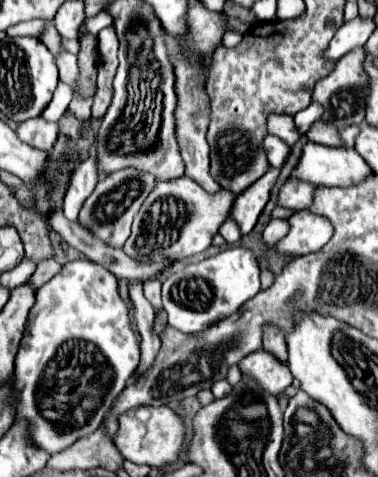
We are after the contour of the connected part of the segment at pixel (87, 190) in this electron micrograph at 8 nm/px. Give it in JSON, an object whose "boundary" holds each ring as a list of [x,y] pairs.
{"boundary":[[[91,148],[89,160],[81,162],[79,168],[71,176],[71,186],[65,194],[65,206],[63,206],[63,214],[67,216],[67,220],[77,222],[79,210],[83,202],[87,200],[87,196],[91,196],[91,192],[95,190],[97,180],[99,180],[99,174],[97,174],[97,164],[95,164],[95,148]]]}

